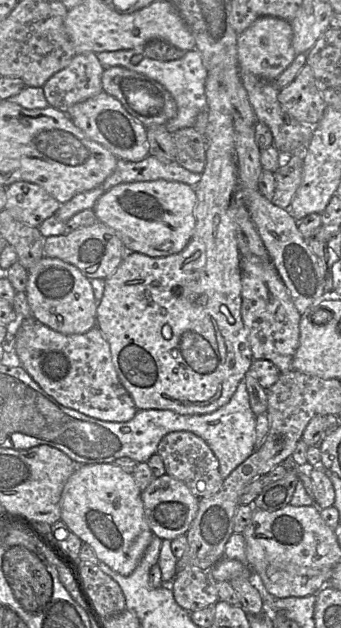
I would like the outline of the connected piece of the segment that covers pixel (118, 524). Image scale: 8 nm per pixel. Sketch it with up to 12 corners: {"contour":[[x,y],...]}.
{"contour":[[78,465],[61,521],[123,576],[153,538],[132,474]]}

